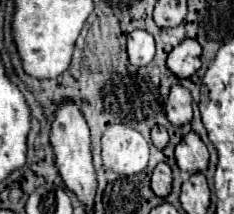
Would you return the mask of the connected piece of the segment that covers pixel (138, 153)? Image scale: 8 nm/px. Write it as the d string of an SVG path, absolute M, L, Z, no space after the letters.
M124 124L110 126L102 136L104 166L120 176L132 176L148 166L148 142Z

